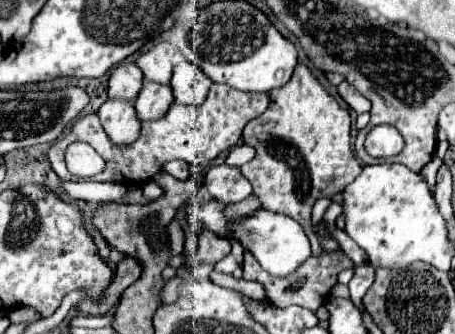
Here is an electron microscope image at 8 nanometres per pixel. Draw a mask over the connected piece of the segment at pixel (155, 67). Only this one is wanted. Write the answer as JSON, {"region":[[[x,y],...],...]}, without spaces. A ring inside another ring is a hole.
{"region":[[[166,41],[154,45],[150,51],[138,57],[136,65],[144,73],[146,81],[154,81],[160,85],[168,85],[172,77],[172,57],[174,57],[174,47]]]}

